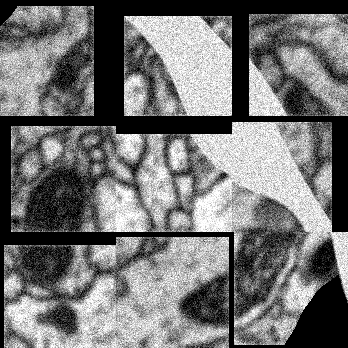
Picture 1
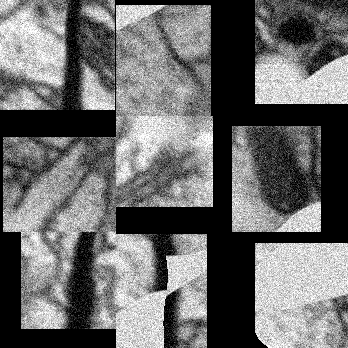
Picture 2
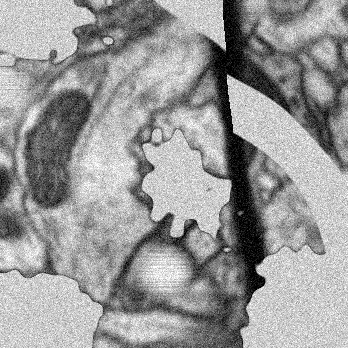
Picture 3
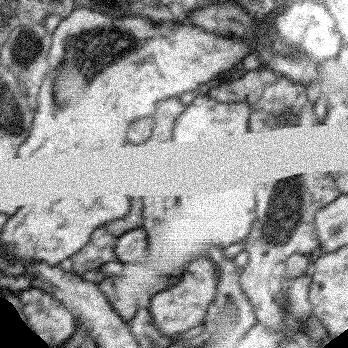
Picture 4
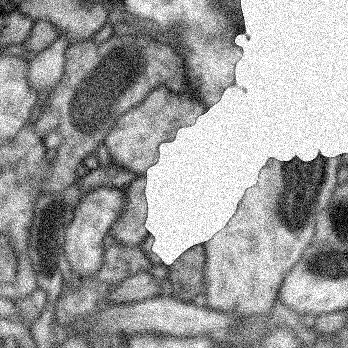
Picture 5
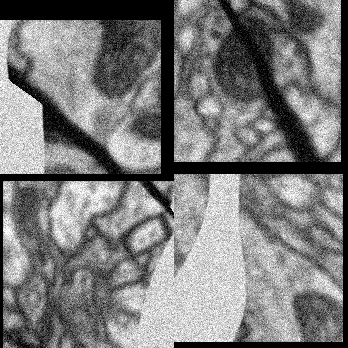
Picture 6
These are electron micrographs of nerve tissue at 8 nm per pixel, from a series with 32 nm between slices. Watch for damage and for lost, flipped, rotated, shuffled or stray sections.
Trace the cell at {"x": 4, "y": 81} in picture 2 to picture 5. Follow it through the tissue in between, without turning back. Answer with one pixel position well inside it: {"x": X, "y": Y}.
{"x": 151, "y": 139}

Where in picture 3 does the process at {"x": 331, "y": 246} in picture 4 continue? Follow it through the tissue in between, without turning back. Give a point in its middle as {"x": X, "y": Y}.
{"x": 317, "y": 86}

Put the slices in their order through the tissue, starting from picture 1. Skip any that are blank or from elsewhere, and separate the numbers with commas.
1, 6, 3, 5, 2, 4

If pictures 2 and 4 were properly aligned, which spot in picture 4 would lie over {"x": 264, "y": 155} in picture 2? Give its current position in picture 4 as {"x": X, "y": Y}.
{"x": 297, "y": 180}

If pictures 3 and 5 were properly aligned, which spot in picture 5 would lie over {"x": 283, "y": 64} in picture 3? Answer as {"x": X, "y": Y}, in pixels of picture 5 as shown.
{"x": 80, "y": 50}

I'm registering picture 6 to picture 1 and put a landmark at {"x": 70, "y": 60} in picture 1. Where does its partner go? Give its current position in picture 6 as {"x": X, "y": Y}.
{"x": 24, "y": 220}

